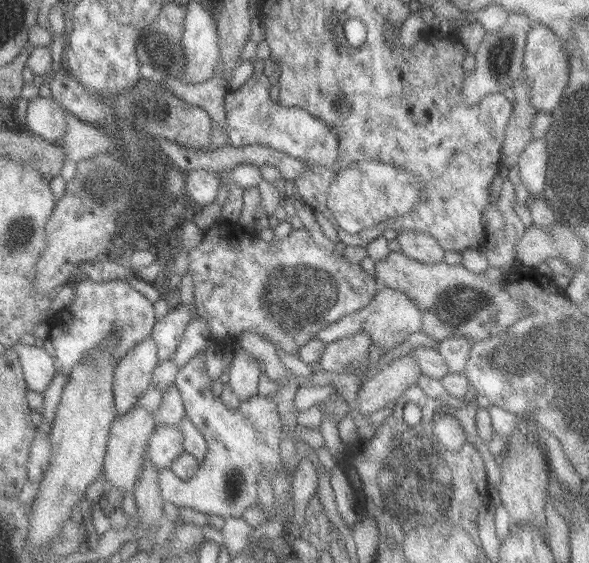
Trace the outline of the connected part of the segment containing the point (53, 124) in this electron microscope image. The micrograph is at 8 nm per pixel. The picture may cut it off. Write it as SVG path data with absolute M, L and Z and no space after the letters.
M37 96L27 102L25 123L25 131L29 134L55 142L63 133L64 110L52 97Z

